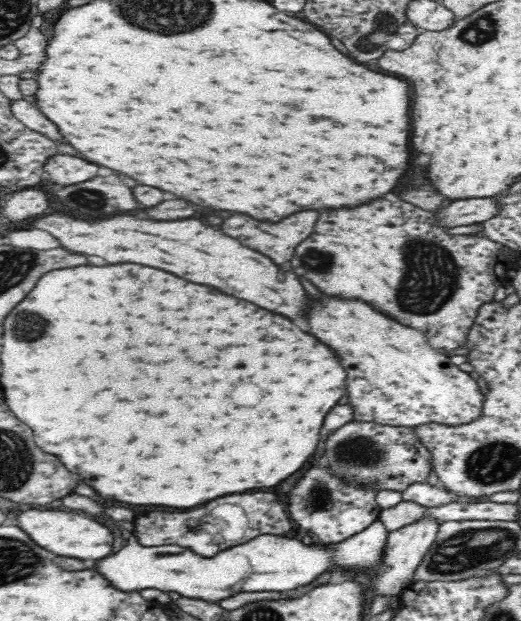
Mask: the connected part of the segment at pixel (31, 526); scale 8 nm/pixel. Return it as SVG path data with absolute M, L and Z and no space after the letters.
M25 510L17 514L17 526L24 530L35 544L41 548L67 558L79 558L79 560L101 560L111 554L113 550L113 534L103 524L71 514L71 512L59 512L59 510Z

